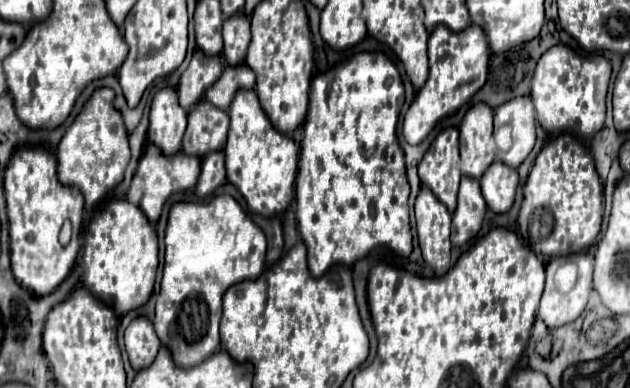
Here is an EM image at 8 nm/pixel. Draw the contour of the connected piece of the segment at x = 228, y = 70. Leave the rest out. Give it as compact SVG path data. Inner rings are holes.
M245 63L237 67L225 67L219 81L215 81L211 89L207 89L205 99L211 101L215 107L227 111L239 89L253 89L253 87L255 87L255 73L251 73L251 69Z

